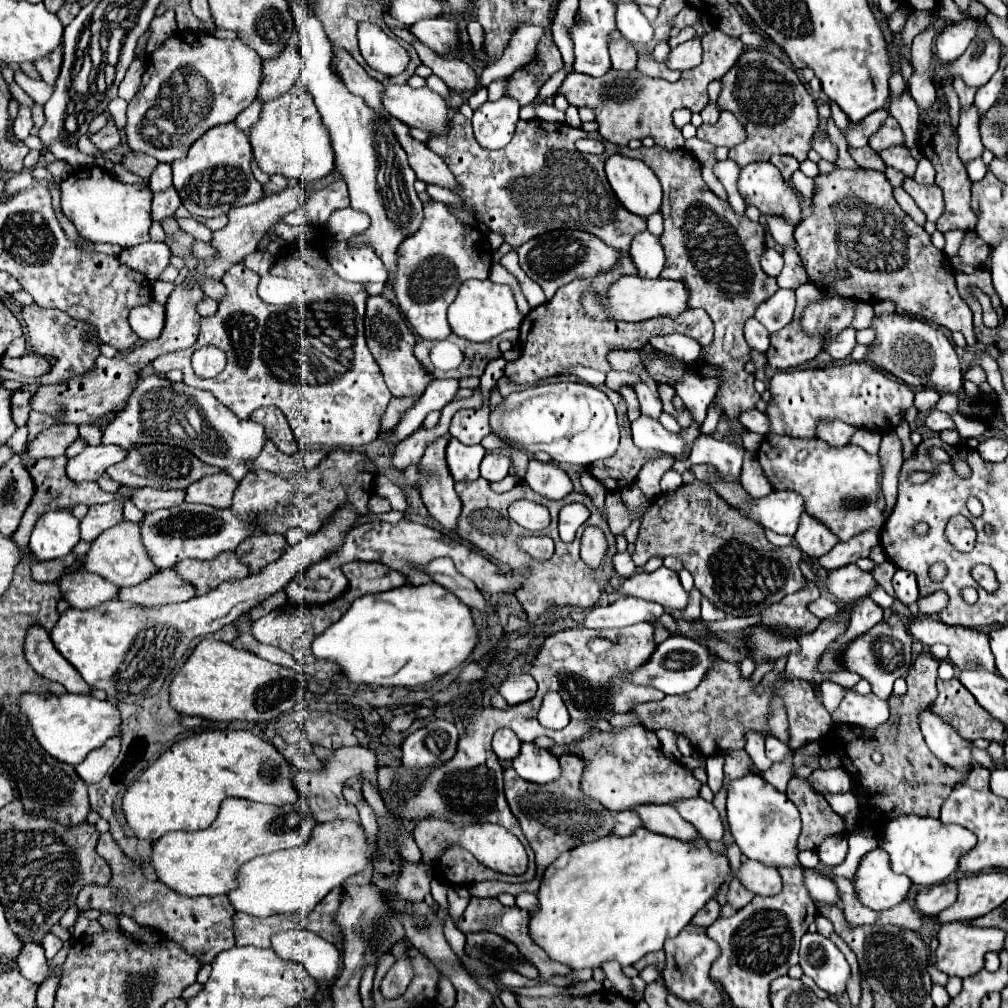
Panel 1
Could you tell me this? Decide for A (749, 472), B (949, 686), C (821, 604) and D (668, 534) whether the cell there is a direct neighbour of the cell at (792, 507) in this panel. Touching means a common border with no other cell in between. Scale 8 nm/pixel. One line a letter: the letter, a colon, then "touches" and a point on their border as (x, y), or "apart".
A: touches (763, 497)
B: apart
C: apart
D: touches (752, 519)

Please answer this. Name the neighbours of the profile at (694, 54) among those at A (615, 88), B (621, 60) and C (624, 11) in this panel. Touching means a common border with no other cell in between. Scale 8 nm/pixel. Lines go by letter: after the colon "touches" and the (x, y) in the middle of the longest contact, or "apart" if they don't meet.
A: touches (701, 57)
B: apart
C: apart

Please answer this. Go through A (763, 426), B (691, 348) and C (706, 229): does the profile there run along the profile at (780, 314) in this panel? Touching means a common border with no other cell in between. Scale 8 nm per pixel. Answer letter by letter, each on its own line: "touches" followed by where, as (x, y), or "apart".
A: apart
B: apart
C: touches (764, 301)

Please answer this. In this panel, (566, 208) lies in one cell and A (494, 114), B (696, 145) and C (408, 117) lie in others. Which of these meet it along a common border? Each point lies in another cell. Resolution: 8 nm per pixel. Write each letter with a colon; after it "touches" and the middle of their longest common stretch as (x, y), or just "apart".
A: touches (486, 147)
B: apart
C: touches (443, 132)

